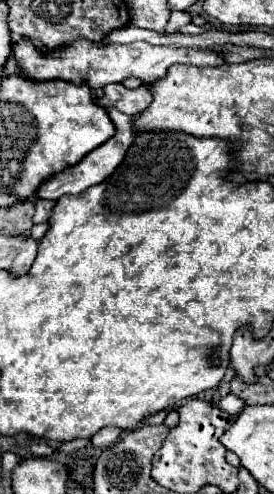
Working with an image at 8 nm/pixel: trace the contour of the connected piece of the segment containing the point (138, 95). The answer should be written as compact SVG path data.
M108 84L104 86L102 98L98 98L98 104L108 108L118 108L120 112L128 116L140 114L148 104L152 102L152 94L148 92L146 86L140 86L136 90L128 90L122 84Z

